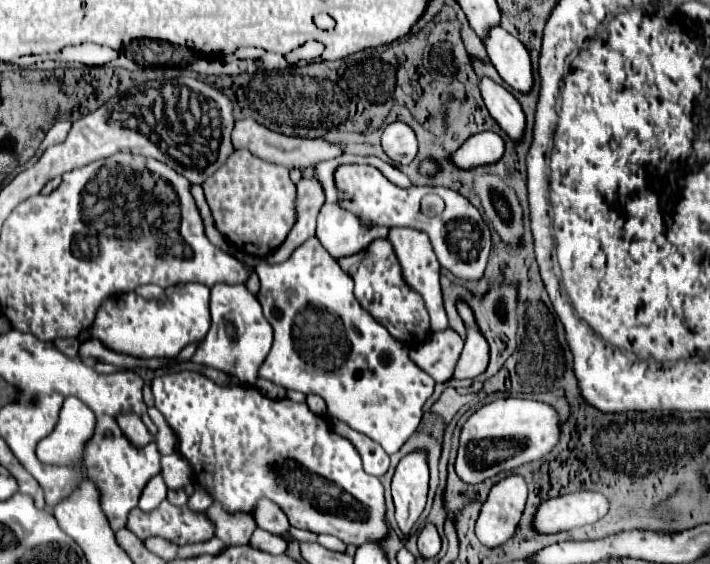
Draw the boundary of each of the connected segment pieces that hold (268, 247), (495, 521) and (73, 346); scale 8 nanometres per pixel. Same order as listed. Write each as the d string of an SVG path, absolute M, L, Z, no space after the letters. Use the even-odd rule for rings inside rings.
M235 150L227 162L203 184L205 200L211 208L215 228L241 252L265 258L277 250L297 222L297 190L289 178L289 168L263 162L249 150Z
M509 474L491 486L475 526L475 532L485 546L495 548L513 536L525 508L527 492L527 482L519 474Z
M63 338L63 340L53 340L53 346L61 350L65 356L77 356L77 344L81 344L77 338Z

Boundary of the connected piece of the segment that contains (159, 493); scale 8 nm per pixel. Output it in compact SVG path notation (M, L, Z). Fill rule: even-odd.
M157 474L157 476L153 476L153 478L147 482L147 486L145 486L143 494L141 494L139 508L141 508L141 510L153 510L155 506L159 506L159 502L161 502L165 496L167 496L167 486L165 486L165 482L163 482L163 476Z

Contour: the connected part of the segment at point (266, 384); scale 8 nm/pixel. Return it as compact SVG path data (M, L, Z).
M259 378L257 388L261 388L263 394L269 396L269 398L285 398L287 396L287 390L283 386L277 386L277 384L273 384L271 380L265 380L265 378Z

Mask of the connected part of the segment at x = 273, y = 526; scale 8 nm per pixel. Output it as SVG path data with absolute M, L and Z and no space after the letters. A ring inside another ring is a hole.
M265 498L259 500L255 510L253 510L253 518L255 518L259 528L263 528L263 530L267 530L271 534L281 536L283 532L289 530L289 522L287 522L283 510L271 500L265 500Z

